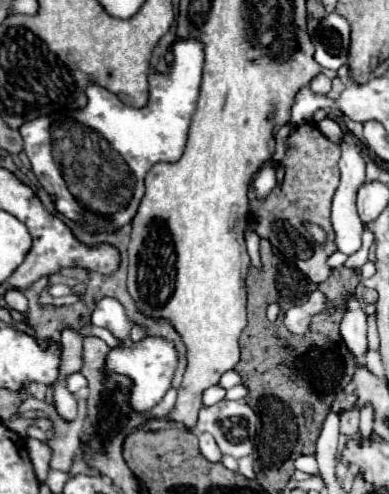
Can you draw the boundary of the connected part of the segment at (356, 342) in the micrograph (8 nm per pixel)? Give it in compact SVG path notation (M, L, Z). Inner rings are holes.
M351 298L347 302L347 310L341 320L341 338L355 364L363 366L367 356L367 316L361 312L357 298Z

